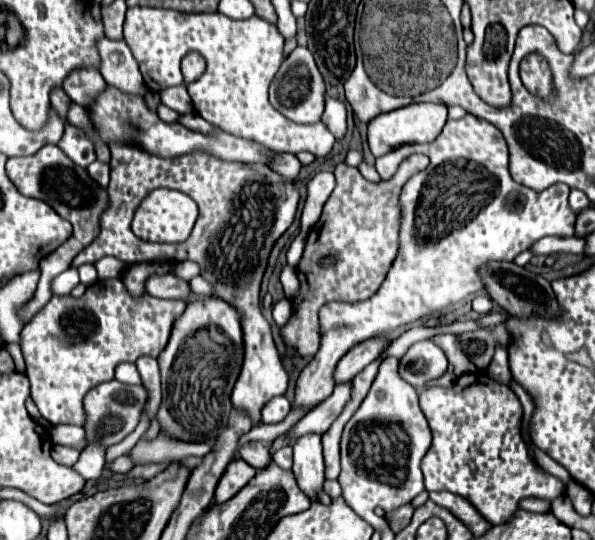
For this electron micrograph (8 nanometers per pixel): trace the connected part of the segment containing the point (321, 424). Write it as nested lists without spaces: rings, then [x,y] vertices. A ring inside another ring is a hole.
[[[339,384],[335,386],[333,394],[317,404],[309,414],[305,414],[289,432],[287,432],[287,442],[295,444],[301,436],[307,434],[323,434],[329,430],[331,422],[341,414],[343,406],[347,404],[351,394],[351,384]]]

